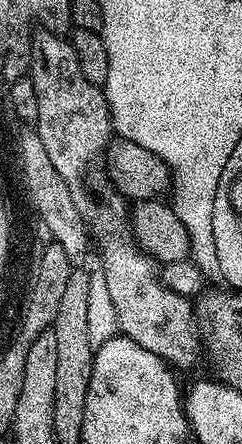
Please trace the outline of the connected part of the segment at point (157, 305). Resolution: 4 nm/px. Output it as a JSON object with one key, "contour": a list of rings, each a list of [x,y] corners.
{"contour":[[[38,31],[32,37],[32,54],[31,79],[39,108],[40,137],[47,155],[51,158],[51,166],[55,166],[55,170],[59,170],[59,178],[67,182],[71,198],[78,195],[80,216],[89,230],[96,251],[97,248],[101,251],[99,270],[105,279],[105,294],[115,305],[120,335],[131,338],[131,342],[139,342],[143,350],[151,350],[151,354],[155,354],[170,366],[178,364],[181,368],[189,368],[192,364],[199,363],[201,356],[203,360],[203,341],[199,335],[194,305],[190,297],[180,296],[169,288],[159,271],[158,261],[148,252],[142,252],[137,239],[133,237],[130,201],[121,196],[119,190],[109,181],[109,172],[105,169],[105,153],[109,151],[109,141],[114,139],[115,133],[104,91],[98,85],[87,82],[83,69],[79,67],[79,58],[75,58],[72,43],[64,35]]]}

